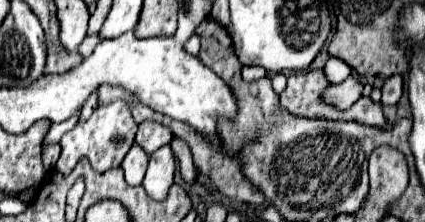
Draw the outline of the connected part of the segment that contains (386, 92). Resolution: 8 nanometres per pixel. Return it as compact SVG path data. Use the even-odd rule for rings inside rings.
M401 75L389 77L381 87L381 105L397 105L401 93L403 93L403 79Z

